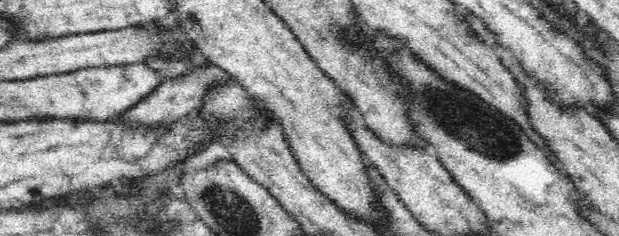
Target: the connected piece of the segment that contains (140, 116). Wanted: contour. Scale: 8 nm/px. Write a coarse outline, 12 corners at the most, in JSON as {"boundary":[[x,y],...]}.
{"boundary":[[206,61],[160,83],[114,117],[122,124],[172,125],[214,85],[233,81]]}

